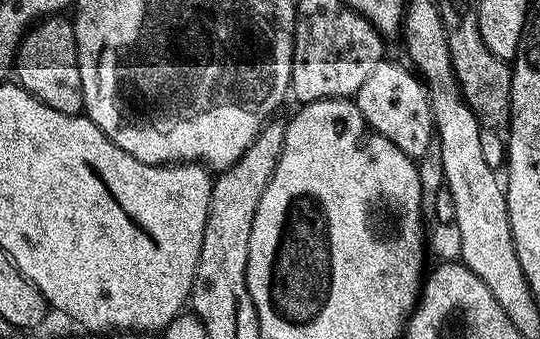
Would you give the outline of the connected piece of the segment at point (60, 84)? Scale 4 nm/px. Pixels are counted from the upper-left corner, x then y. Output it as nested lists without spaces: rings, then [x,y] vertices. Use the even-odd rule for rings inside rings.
[[[51,16],[27,29],[16,55],[16,81],[48,108],[56,108],[56,112],[83,113],[84,84],[80,80],[76,32],[69,17]]]

